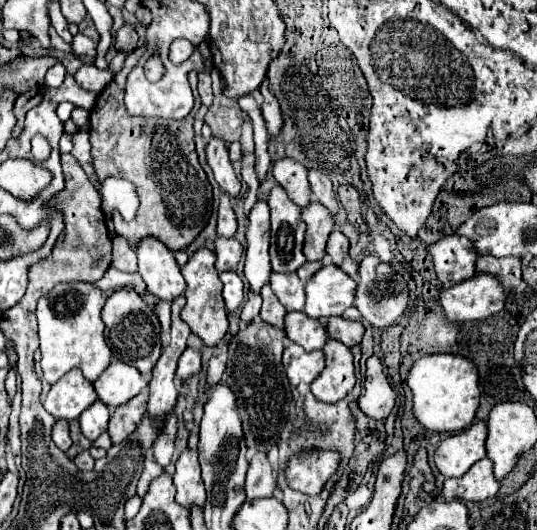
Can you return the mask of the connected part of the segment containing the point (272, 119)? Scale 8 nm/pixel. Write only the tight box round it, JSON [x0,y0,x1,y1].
[260,77,282,139]

